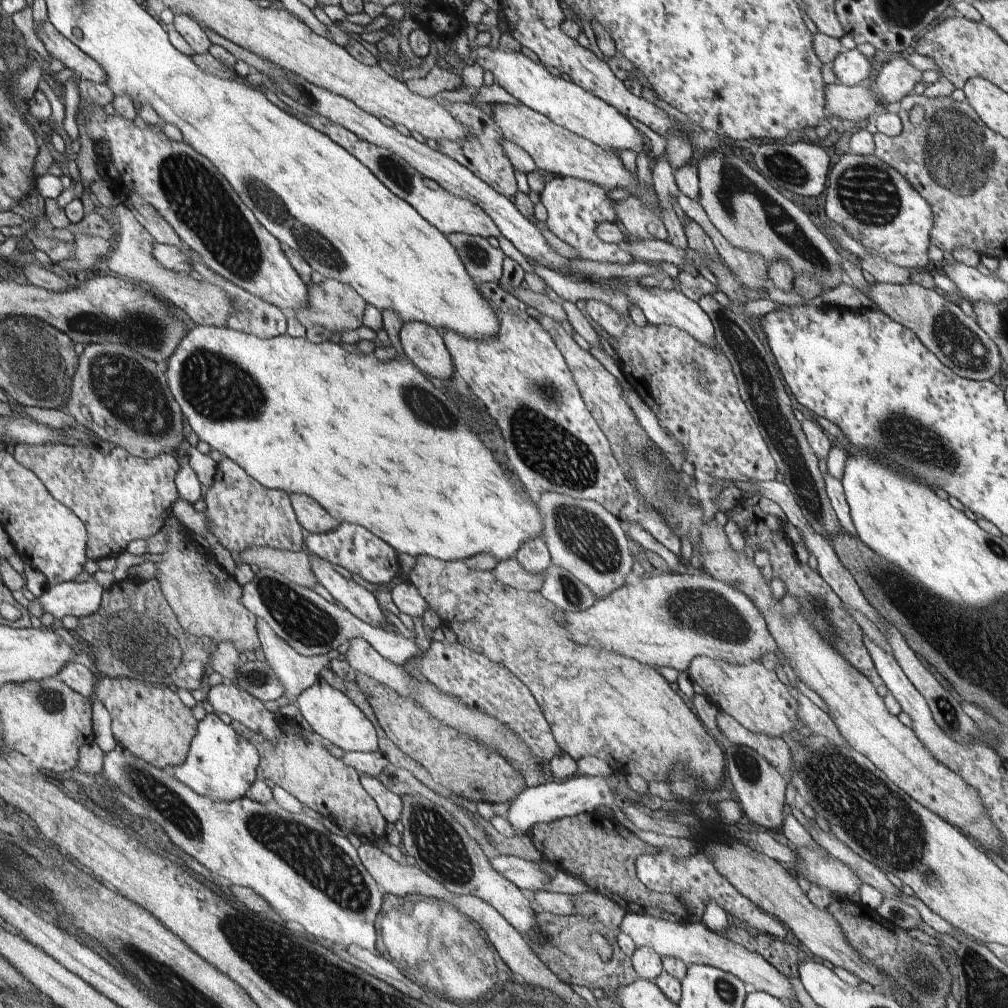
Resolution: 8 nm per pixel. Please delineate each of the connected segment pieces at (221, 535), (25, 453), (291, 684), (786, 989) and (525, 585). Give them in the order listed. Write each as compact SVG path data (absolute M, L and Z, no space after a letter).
M222 455L222 460L216 462L216 475L214 483L204 496L206 502L206 511L204 514L210 520L210 534L213 534L212 540L222 543L222 546L228 549L233 555L238 552L244 552L252 546L268 546L277 550L286 550L291 552L300 552L304 546L304 536L302 528L294 516L295 508L290 504L291 498L284 490L265 488L258 480L251 477L246 470L242 469L235 461Z
M64 444L15 446L15 460L34 472L50 490L51 496L71 509L87 526L87 560L115 557L132 540L146 540L165 524L176 500L180 499L175 477L179 472L177 455L138 457L132 448L116 446L108 456L96 447L69 447Z
M259 617L256 620L256 629L266 662L284 686L283 696L291 700L289 704L296 705L298 696L319 680L320 672L324 668L329 667L327 654L316 657L298 654Z
M627 913L619 925L620 932L628 934L637 948L650 948L661 958L680 958L687 966L709 965L736 976L744 985L752 985L756 991L763 991L785 1002L796 1003L796 992L788 976L778 972L760 954L736 945L718 933L710 931L702 922L670 922L651 915Z
M517 558L510 560L499 561L498 565L492 570L492 574L496 580L500 580L504 586L514 588L516 590L528 591L530 593L538 593L544 580L546 579L545 572L540 574L528 574Z

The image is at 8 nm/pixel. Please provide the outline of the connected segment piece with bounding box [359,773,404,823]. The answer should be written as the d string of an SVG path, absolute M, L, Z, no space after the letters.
M359 774L360 784L370 797L378 804L378 810L388 823L395 823L402 816L403 798L379 782L376 777Z

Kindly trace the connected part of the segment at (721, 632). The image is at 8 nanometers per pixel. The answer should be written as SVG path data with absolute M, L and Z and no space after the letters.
M688 568L676 573L664 573L644 578L639 584L624 584L615 592L597 600L588 610L565 612L560 624L578 644L587 644L616 652L650 667L687 671L692 658L708 656L732 664L761 662L764 654L778 652L778 644L768 631L766 622L754 602L730 585L712 576Z

